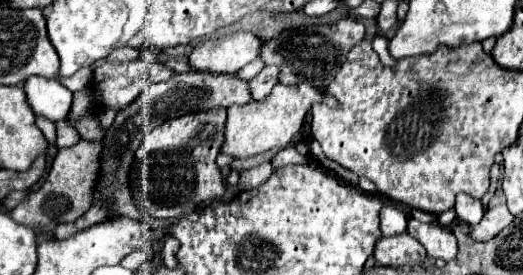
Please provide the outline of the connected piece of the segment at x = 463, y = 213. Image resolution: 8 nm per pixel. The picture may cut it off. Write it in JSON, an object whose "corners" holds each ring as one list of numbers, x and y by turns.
{"corners":[[458,194,454,208,456,208,458,218,468,222,468,224,478,224,482,220,482,214,484,214,484,208,482,208,480,200,472,198,468,194]]}

